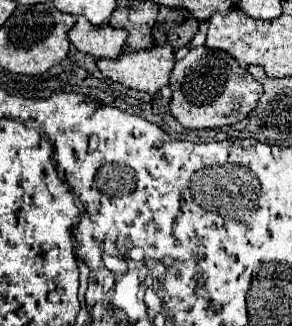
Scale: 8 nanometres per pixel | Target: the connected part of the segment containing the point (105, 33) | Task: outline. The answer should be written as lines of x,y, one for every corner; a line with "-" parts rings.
77,18
75,26
69,30
69,42
83,54
95,58
117,58
125,44
125,30
113,28
109,24
93,26
85,18

